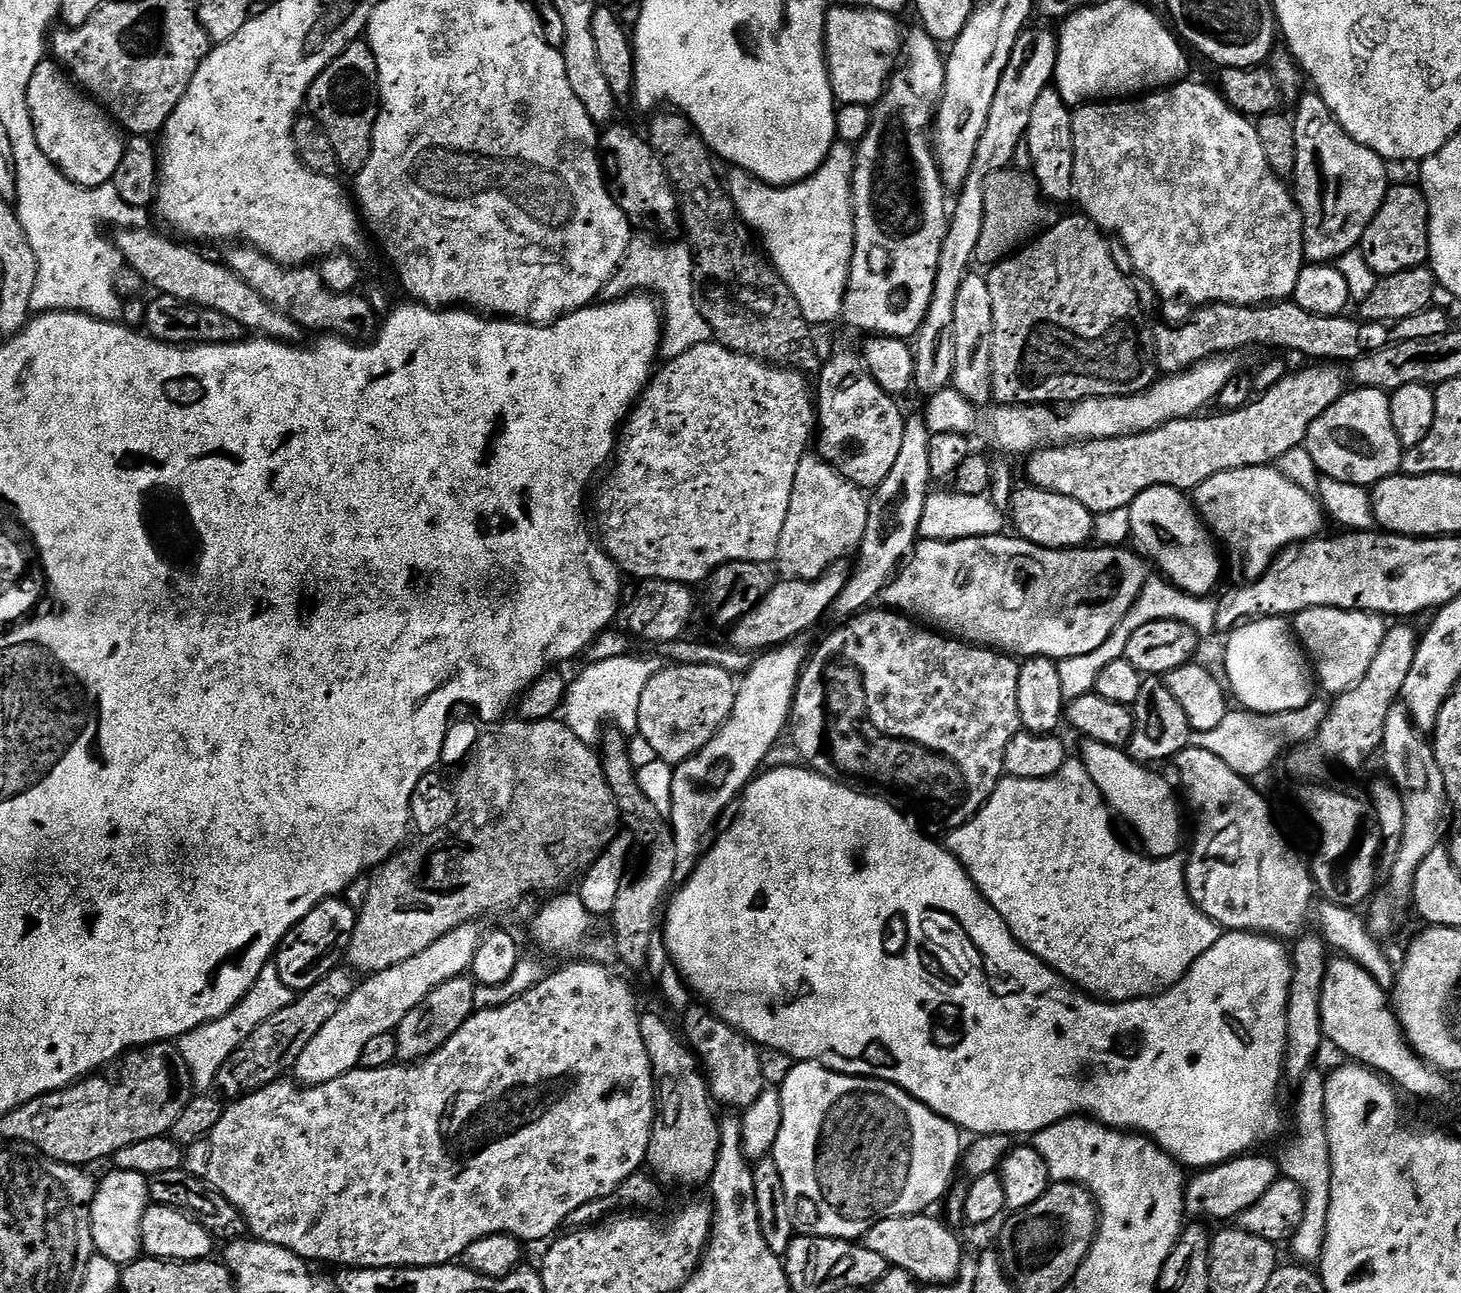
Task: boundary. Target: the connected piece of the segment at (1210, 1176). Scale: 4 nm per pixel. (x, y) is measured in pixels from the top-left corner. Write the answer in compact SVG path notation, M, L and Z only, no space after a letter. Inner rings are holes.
M1256 1155L1236 1156L1233 1160L1227 1160L1225 1164L1197 1171L1193 1175L1196 1177L1187 1181L1184 1190L1185 1213L1200 1222L1232 1222L1246 1210L1250 1210L1250 1206L1254 1206L1254 1202L1258 1202L1258 1198L1262 1198L1262 1194L1266 1194L1266 1190L1270 1190L1270 1186L1274 1186L1274 1182L1282 1176L1280 1165L1275 1159Z

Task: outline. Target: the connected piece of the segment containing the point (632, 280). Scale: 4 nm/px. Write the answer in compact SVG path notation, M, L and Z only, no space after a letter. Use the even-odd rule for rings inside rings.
M636 242L629 246L620 268L610 278L610 282L606 282L602 296L605 301L623 300L624 297L643 290L662 302L662 339L658 352L665 361L670 361L686 354L686 350L694 346L709 343L714 334L694 302L691 247L684 242L652 243L656 244L650 245L649 248L639 248L639 243Z

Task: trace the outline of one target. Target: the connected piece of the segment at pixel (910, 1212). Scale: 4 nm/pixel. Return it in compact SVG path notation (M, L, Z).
M796 1062L793 1063L790 1074L786 1077L786 1082L779 1085L779 1091L781 1096L781 1105L784 1108L782 1110L782 1126L778 1132L777 1141L774 1142L774 1146L770 1153L770 1158L778 1166L778 1174L782 1174L782 1186L786 1186L786 1202L790 1206L792 1211L792 1222L795 1231L801 1236L829 1236L830 1238L838 1238L839 1240L854 1240L859 1241L866 1235L867 1232L872 1229L875 1224L882 1222L886 1218L898 1218L899 1216L915 1216L917 1214L924 1214L929 1211L928 1208L931 1204L936 1204L947 1197L950 1189L953 1187L954 1181L952 1181L952 1175L958 1172L958 1165L962 1160L962 1143L960 1144L960 1136L962 1137L961 1129L957 1128L955 1124L950 1123L946 1118L939 1116L934 1110L930 1110L922 1102L918 1102L914 1099L909 1092L903 1092L902 1089L897 1084L891 1084L885 1080L874 1080L867 1076L847 1076L841 1072L831 1072L828 1068L824 1067L823 1064L818 1064L815 1062Z

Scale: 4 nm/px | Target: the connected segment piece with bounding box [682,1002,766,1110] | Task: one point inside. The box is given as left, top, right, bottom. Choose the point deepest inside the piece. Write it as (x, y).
(731, 1061)

